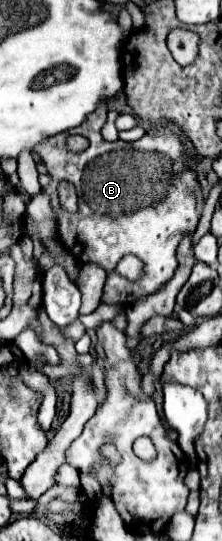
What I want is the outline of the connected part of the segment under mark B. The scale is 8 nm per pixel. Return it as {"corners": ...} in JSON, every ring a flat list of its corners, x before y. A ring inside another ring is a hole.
{"corners":[[101,104,89,114,85,126,43,142,37,146,37,154,45,162,45,168,49,162,51,184,43,190,51,194,53,208,61,218,61,238,65,238,65,246,69,246,81,262,95,262,105,268,107,282,103,288,103,302,125,308,141,296,155,294,173,278,177,268,177,248,185,236,195,232,201,218,197,208,199,182,197,172,183,162,183,144,171,126,149,128,143,138,135,142,107,142,101,138,105,118,107,106],[75,134,89,140,89,148,81,154,67,148,67,138],[63,180,77,188,77,214,67,212,59,204,57,188],[125,254,135,254,143,260,145,276,141,280,131,282,115,274,115,266]]}

